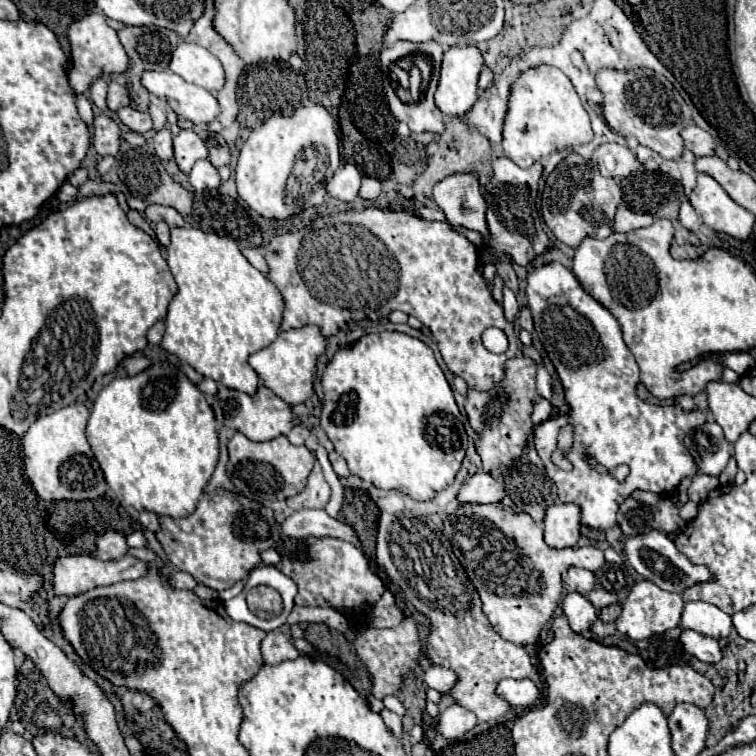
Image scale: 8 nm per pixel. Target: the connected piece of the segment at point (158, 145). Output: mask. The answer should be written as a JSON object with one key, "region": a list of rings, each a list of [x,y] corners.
{"region":[[[164,128],[154,136],[154,152],[160,160],[172,160],[172,134]]]}

